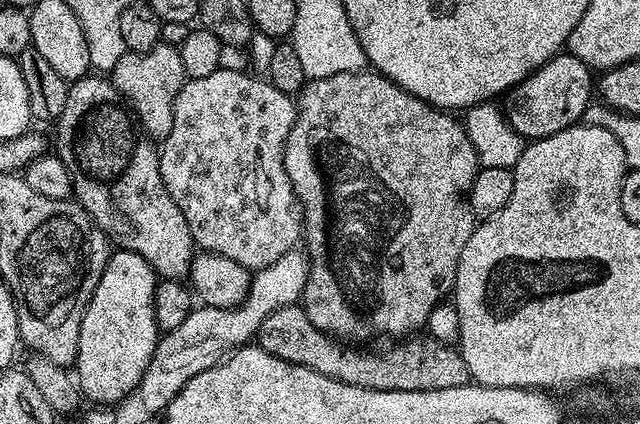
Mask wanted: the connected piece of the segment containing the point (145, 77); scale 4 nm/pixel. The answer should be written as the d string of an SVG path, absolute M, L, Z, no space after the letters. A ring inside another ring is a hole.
M159 43L146 53L127 51L111 70L111 80L117 92L122 94L124 100L131 106L140 128L150 138L164 139L171 131L175 115L175 95L187 80L183 71L180 48L176 45Z

